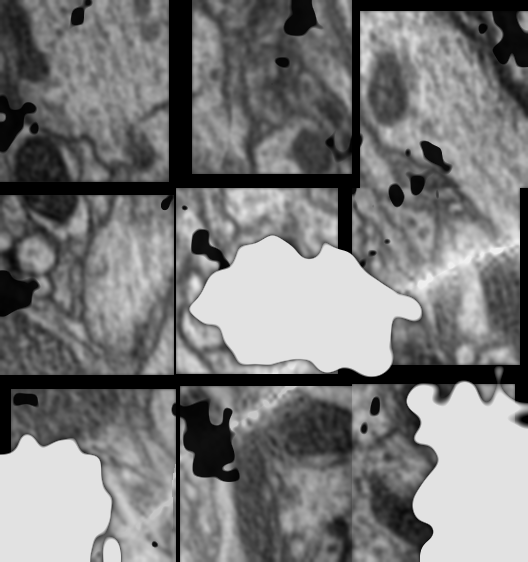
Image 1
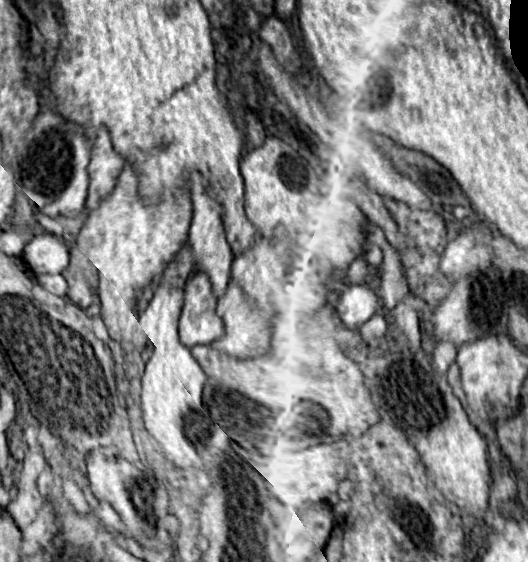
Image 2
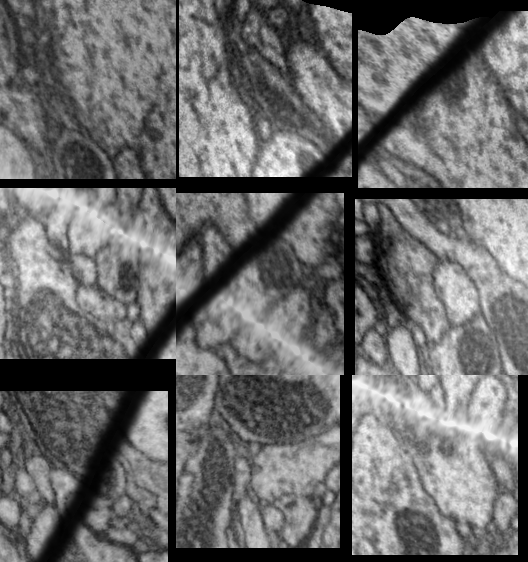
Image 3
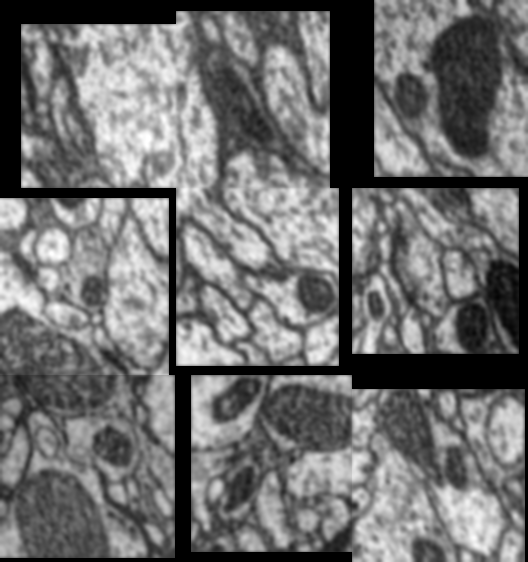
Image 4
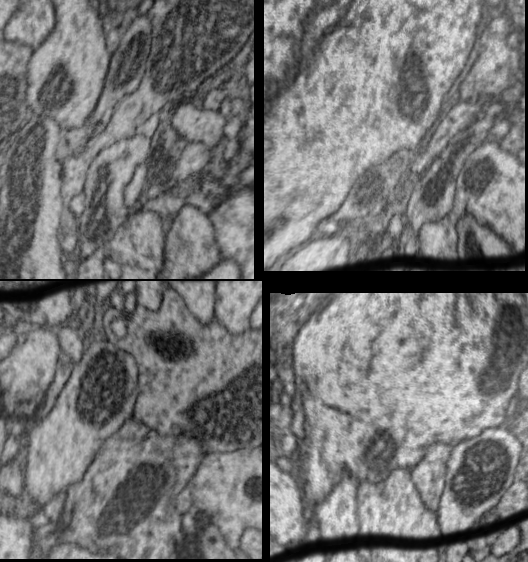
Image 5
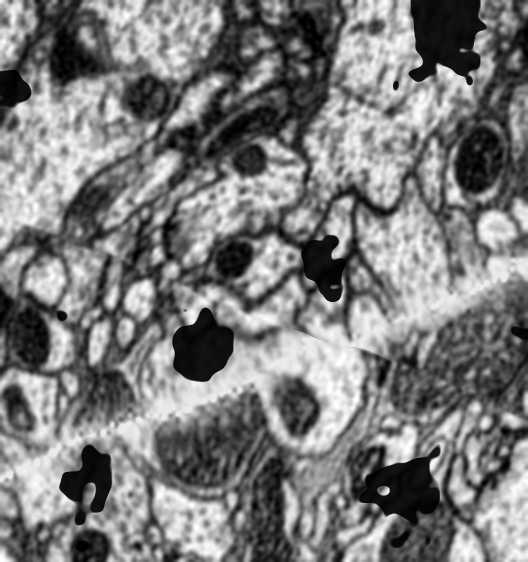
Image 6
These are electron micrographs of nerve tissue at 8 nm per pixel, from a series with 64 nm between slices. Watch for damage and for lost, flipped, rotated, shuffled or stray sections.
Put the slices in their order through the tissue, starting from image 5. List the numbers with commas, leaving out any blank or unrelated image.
5, 1, 2, 6, 3, 4

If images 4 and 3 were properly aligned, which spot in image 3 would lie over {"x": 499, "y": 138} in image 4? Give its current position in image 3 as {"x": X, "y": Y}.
{"x": 470, "y": 146}

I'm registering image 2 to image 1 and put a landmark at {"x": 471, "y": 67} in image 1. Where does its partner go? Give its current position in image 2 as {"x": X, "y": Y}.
{"x": 464, "y": 42}

